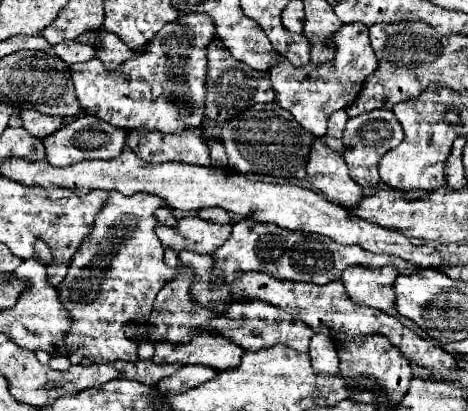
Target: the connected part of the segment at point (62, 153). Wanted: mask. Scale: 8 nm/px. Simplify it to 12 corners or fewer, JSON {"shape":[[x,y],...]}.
{"shape":[[80,115],[44,139],[54,167],[122,153],[126,129]]}

